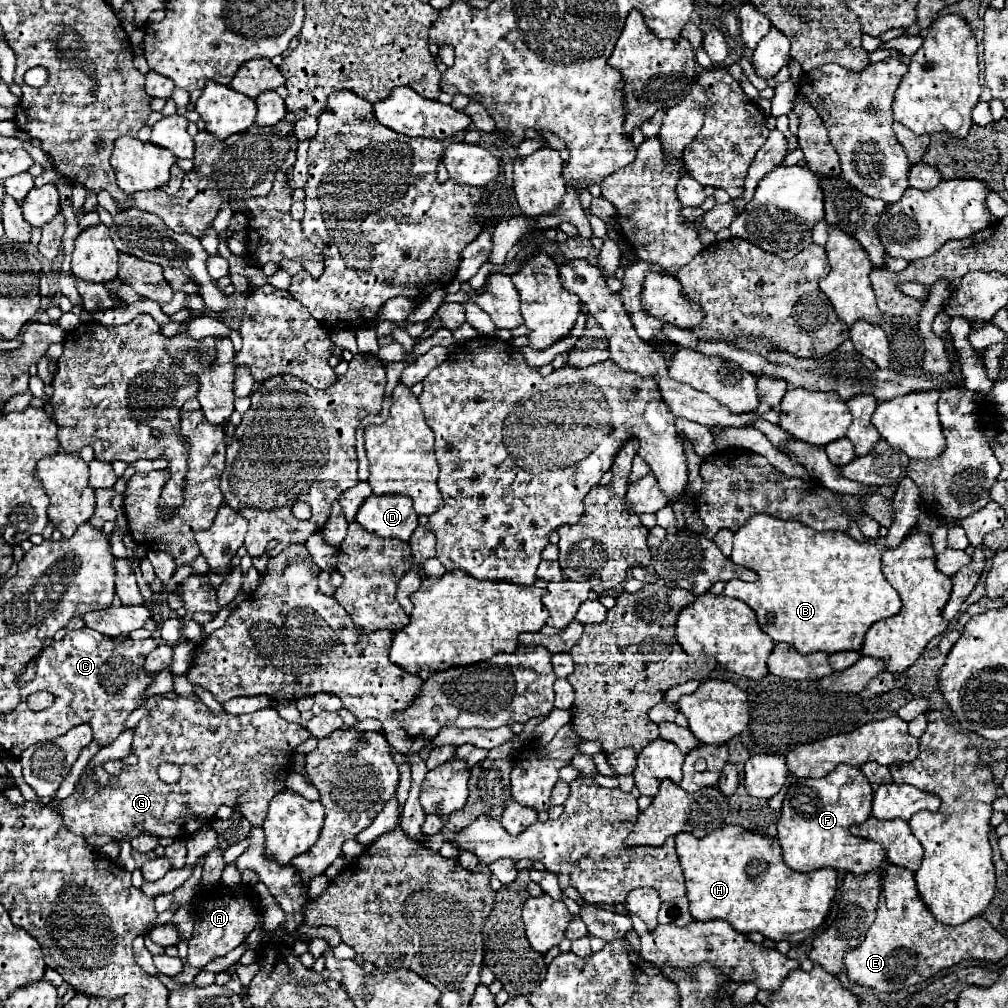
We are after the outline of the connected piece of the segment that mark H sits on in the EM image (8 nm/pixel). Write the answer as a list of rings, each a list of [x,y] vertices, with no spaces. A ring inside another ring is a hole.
[[[725,826],[699,840],[683,832],[675,836],[675,848],[685,876],[691,916],[699,922],[727,920],[741,934],[761,932],[775,942],[799,943],[806,931],[821,926],[837,890],[833,868],[799,874],[783,862],[775,838],[747,832],[741,826]]]

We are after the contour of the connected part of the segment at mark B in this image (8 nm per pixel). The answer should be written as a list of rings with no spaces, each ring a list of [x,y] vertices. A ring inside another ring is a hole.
[[[755,514],[735,532],[731,560],[739,566],[755,570],[759,580],[753,584],[727,582],[723,594],[749,604],[757,614],[761,630],[767,632],[775,642],[793,644],[799,654],[861,650],[869,626],[877,620],[891,618],[901,610],[897,590],[881,572],[879,548],[871,542],[859,544],[845,532],[815,532],[801,522],[785,522],[767,514]]]

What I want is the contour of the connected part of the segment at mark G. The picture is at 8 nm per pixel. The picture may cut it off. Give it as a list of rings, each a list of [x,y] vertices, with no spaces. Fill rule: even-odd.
[[[197,696],[185,698],[163,698],[157,702],[145,718],[133,728],[133,744],[131,752],[139,758],[137,764],[123,766],[119,776],[111,776],[107,786],[97,784],[97,776],[91,770],[83,770],[81,780],[75,788],[75,792],[59,800],[57,812],[63,818],[63,824],[67,824],[67,830],[77,832],[77,836],[89,836],[89,834],[105,834],[113,840],[133,840],[135,836],[149,834],[157,838],[185,838],[185,834],[193,834],[201,828],[205,828],[215,818],[215,810],[225,804],[231,806],[235,812],[243,814],[253,826],[261,826],[267,814],[269,800],[285,790],[285,778],[291,772],[291,756],[295,754],[295,748],[303,744],[309,738],[309,730],[305,730],[299,724],[285,722],[275,708],[263,708],[251,714],[233,716],[227,712],[213,712],[209,710]],[[163,762],[173,762],[181,768],[181,780],[177,784],[165,784],[157,776],[157,768]],[[91,778],[97,792],[89,800],[83,796],[83,784]]]

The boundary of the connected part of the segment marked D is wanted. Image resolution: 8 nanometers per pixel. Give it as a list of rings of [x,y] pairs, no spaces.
[[[373,494],[359,508],[357,522],[367,528],[367,532],[375,532],[381,538],[397,538],[407,542],[417,528],[417,512],[407,496]]]

